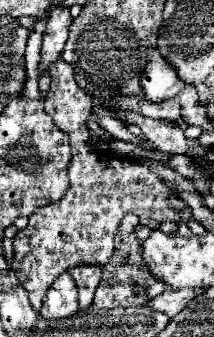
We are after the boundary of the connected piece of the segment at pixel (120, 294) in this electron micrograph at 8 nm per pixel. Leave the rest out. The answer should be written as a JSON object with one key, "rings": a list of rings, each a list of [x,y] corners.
{"rings":[[[128,213],[124,215],[116,235],[114,235],[114,253],[112,259],[102,267],[102,281],[96,289],[94,305],[100,309],[112,309],[112,307],[128,307],[128,305],[146,305],[156,295],[164,293],[164,283],[156,283],[154,279],[148,279],[148,271],[144,271],[144,265],[140,263],[140,241],[136,239],[134,227],[138,225],[138,217]]]}

